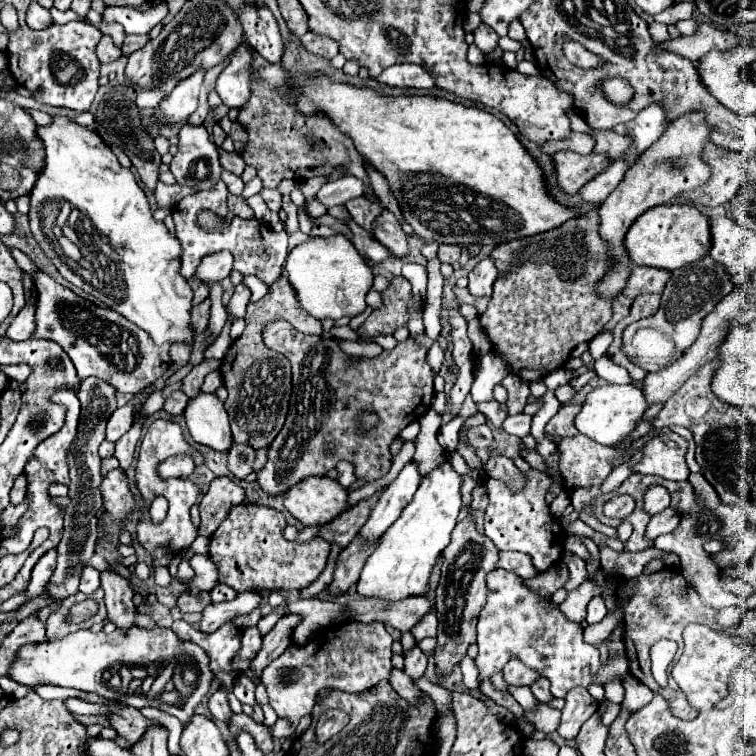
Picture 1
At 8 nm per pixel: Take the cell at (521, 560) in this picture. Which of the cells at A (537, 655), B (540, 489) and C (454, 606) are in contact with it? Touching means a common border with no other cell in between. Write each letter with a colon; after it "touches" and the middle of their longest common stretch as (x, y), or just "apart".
A: touches (512, 571)
B: touches (526, 554)
C: touches (498, 559)

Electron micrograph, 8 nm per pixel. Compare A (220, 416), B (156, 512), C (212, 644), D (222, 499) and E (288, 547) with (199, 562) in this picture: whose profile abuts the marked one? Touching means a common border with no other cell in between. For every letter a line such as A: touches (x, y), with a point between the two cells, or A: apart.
A: apart
B: apart
C: apart
D: apart
E: touches (216, 569)

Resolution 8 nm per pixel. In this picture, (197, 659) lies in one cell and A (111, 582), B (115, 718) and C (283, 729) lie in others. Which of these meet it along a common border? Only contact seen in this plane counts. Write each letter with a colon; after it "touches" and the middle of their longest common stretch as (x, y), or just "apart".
A: touches (125, 630)
B: touches (132, 706)
C: apart

